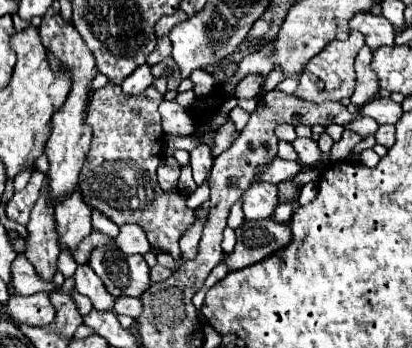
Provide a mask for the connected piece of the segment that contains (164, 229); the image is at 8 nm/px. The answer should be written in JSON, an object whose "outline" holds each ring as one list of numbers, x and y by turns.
{"outline":[[107,84,99,90,93,90,91,102,87,106,87,118,85,118,85,122,93,130,93,140,91,140,91,148,85,156,83,168,79,172,79,192,89,208,103,212,117,226,121,226,125,222,137,222,141,228,145,228,147,240,151,246,163,248,173,258,179,258,181,256,179,238,195,222,195,216,193,216,193,210,189,210,185,206,187,196,183,192,165,194,157,186,155,170,163,156,163,128,161,128,161,114,157,112,161,100,163,100,163,96,153,86,149,86,139,96,123,94,117,84]]}

